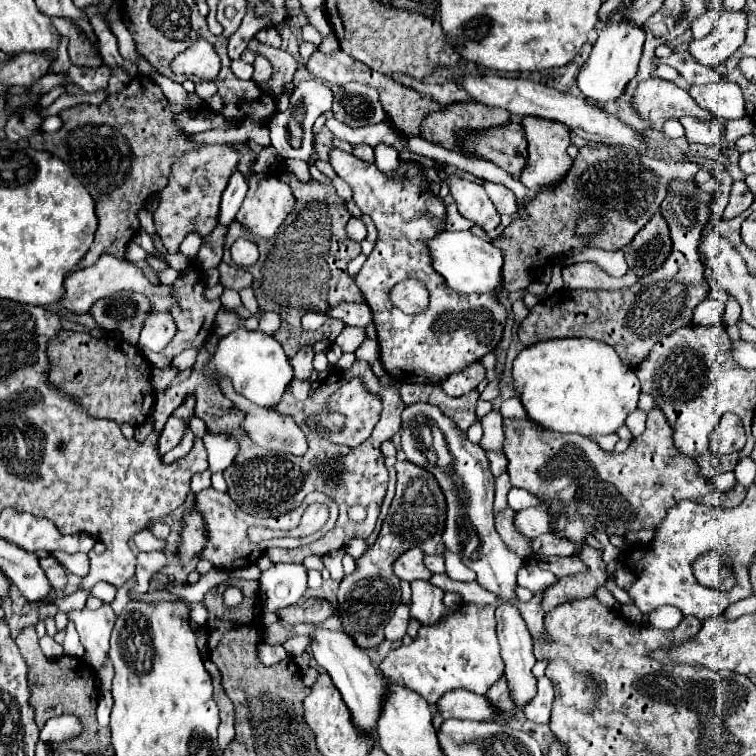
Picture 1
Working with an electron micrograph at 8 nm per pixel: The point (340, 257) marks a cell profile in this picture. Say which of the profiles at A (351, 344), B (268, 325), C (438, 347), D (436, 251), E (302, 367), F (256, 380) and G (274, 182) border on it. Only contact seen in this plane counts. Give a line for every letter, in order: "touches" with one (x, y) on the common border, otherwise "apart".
A: touches (338, 335)
B: touches (278, 316)
C: touches (358, 288)
D: apart
E: touches (301, 346)
F: touches (281, 347)
G: touches (288, 215)

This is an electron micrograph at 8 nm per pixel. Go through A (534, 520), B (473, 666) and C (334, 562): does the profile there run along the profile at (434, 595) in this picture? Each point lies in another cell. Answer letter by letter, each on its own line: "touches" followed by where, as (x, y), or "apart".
A: apart
B: touches (438, 623)
C: apart

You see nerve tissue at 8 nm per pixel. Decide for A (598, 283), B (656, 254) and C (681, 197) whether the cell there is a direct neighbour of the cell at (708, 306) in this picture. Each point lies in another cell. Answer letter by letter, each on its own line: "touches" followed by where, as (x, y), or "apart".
A: apart
B: apart
C: touches (696, 308)

